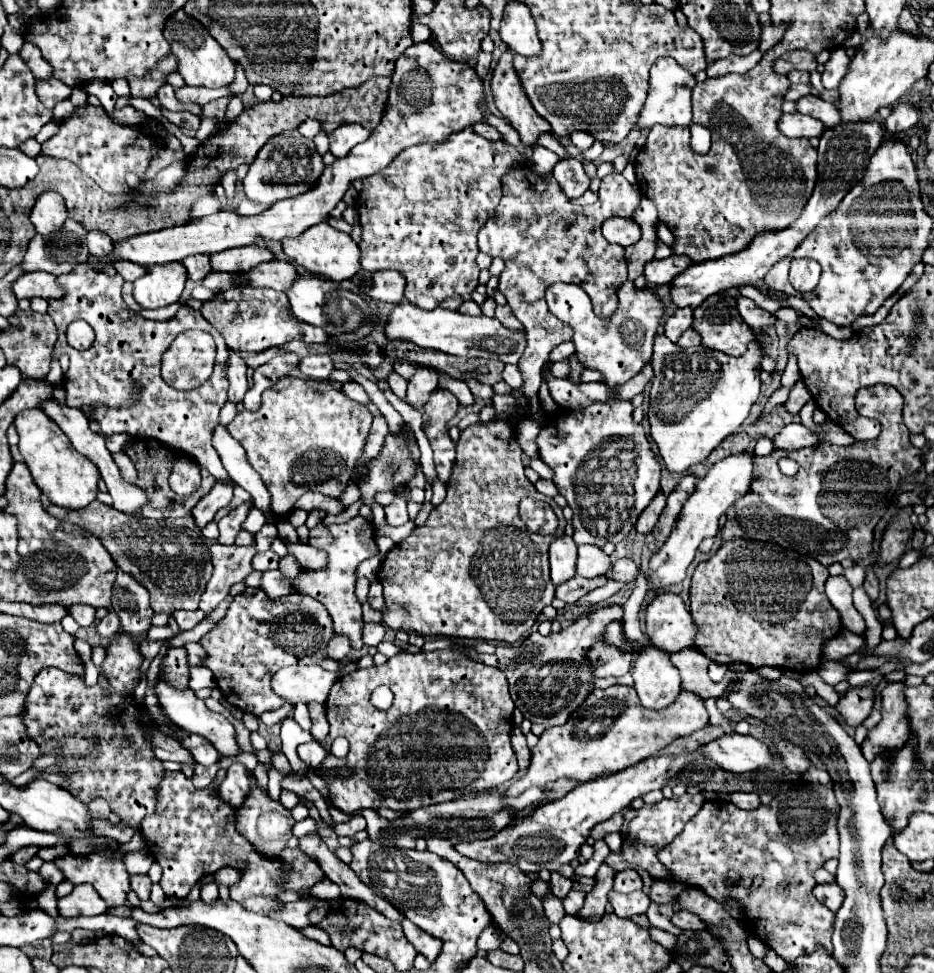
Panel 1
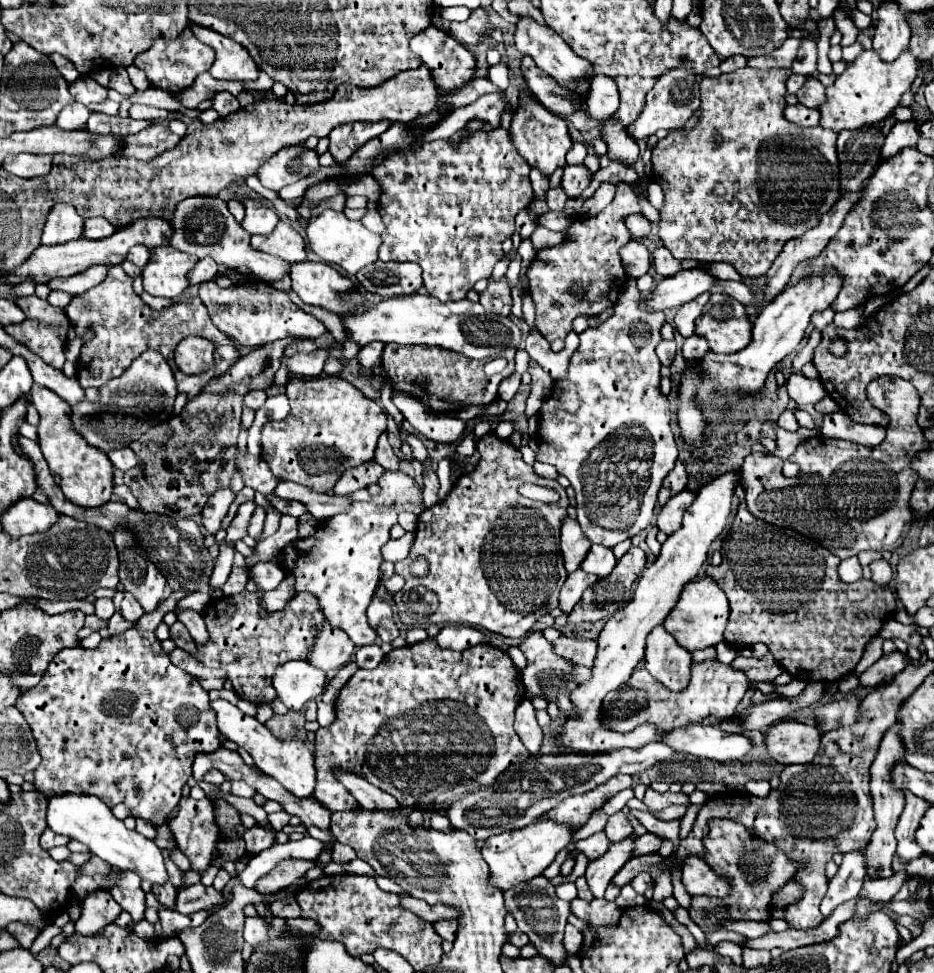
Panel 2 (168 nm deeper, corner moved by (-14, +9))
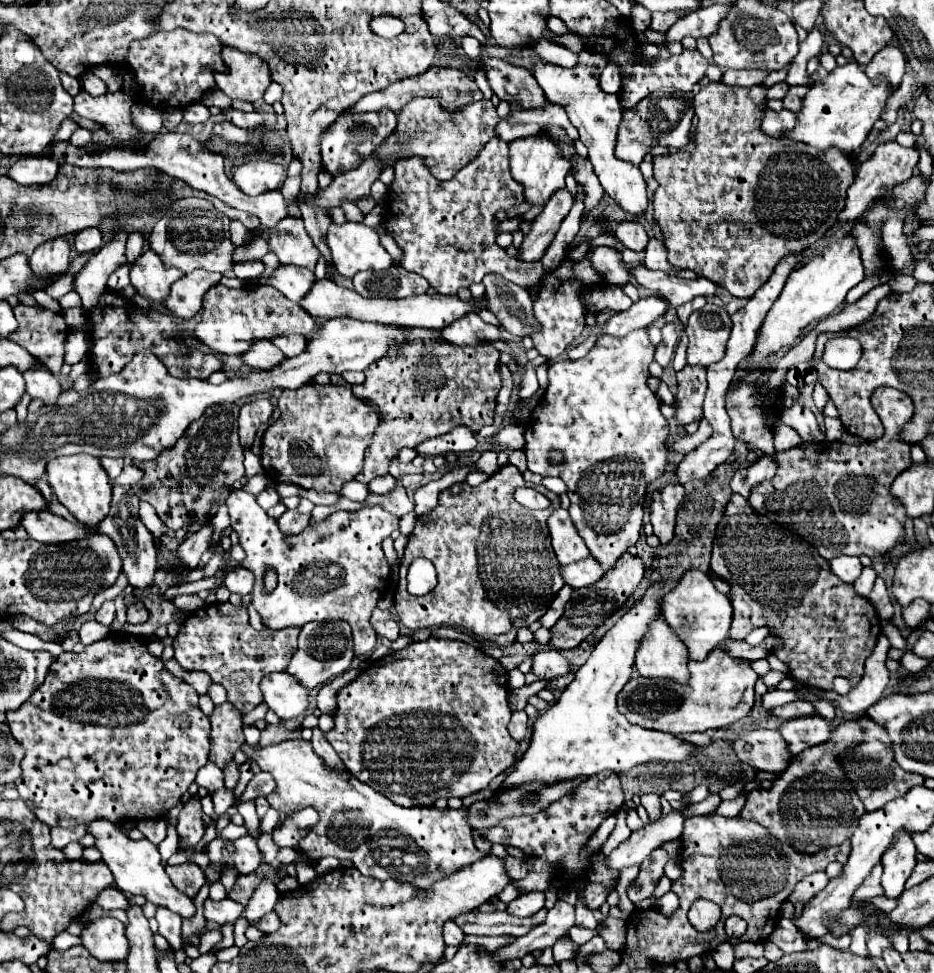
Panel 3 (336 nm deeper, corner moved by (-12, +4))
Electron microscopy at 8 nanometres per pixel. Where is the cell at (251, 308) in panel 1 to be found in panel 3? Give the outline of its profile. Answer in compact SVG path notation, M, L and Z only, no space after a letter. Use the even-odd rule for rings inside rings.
M217 284L209 288L203 298L203 318L193 336L203 340L215 352L245 354L245 350L249 350L249 346L261 338L273 338L281 334L301 334L309 338L309 334L315 330L315 324L317 322L311 314L305 314L297 302L289 302L279 290L273 290L273 286L249 284L233 290Z

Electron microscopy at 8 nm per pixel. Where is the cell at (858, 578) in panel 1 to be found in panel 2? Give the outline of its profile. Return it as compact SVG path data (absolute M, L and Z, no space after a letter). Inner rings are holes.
M879 559L879 561L873 561L869 567L873 571L873 577L871 577L873 583L879 587L887 587L891 581L891 565L885 559Z

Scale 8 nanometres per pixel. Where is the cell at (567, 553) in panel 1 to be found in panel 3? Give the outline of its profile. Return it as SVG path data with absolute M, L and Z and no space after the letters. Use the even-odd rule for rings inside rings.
M557 508L551 518L547 520L549 532L551 532L551 544L557 554L557 560L561 566L579 562L589 556L589 550L583 542L583 538L577 534L577 528L573 526L569 512L563 508Z

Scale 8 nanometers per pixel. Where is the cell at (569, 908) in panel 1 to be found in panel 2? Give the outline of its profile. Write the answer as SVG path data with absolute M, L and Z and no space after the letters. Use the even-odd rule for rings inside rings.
M623 839L619 843L613 843L603 857L589 863L585 877L587 877L587 885L589 885L591 893L597 899L603 897L613 875L633 857L633 853L635 853L635 841Z

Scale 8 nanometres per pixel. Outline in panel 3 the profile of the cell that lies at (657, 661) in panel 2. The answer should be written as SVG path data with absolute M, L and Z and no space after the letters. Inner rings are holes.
M655 620L641 640L635 668L643 678L669 678L683 684L689 680L687 648L663 620Z

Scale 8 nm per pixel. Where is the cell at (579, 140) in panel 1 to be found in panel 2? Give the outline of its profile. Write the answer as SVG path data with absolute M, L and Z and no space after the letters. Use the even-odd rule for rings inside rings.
M597 75L591 83L591 95L587 99L587 107L585 113L591 119L605 119L611 113L615 113L615 109L619 107L619 93L617 93L617 83L605 75Z

